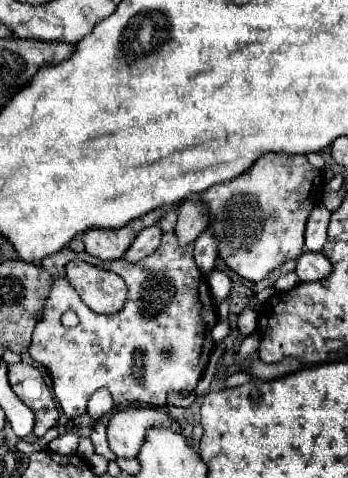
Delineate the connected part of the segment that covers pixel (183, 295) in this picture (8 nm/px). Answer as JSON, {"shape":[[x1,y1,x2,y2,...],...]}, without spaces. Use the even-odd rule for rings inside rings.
{"shape":[[164,234,156,252,138,264,128,264,126,260,102,262,88,252,64,248,44,258,42,266,54,276,54,286,46,300,44,318,34,328,28,352,38,364,52,372,54,394,68,418,86,414,88,400,98,388,108,388,114,404,144,402,154,406,164,406,168,392,186,394,196,388,214,350,210,330,218,322,218,316,208,282,192,258,192,244,178,246,174,234],[72,258,112,270,124,278,130,292,122,312,96,314,80,300,64,278,64,266],[64,312,76,312,80,320,78,326,66,328,60,322],[138,348,144,350,142,382,136,382,132,376,134,350]]}

